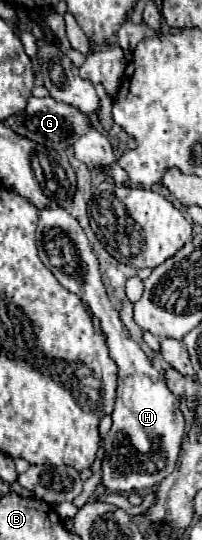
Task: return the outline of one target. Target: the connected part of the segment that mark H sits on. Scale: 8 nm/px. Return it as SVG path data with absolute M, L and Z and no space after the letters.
M64 209L40 211L36 231L36 245L42 263L52 271L62 287L78 295L88 311L98 317L110 359L118 365L116 407L112 411L112 429L104 437L102 485L112 493L142 493L166 479L178 461L180 443L184 435L184 417L178 407L178 397L168 389L164 377L148 361L136 341L130 339L116 307L112 305L102 283L98 259L88 243L78 219Z

